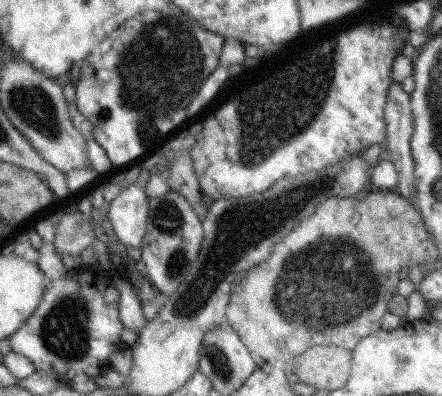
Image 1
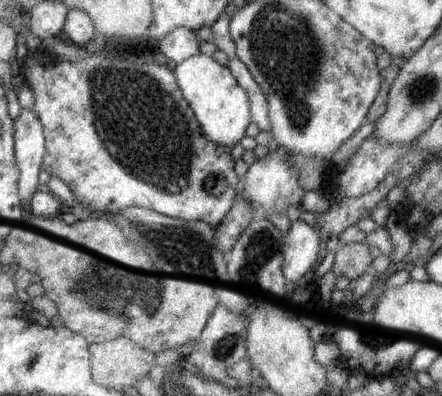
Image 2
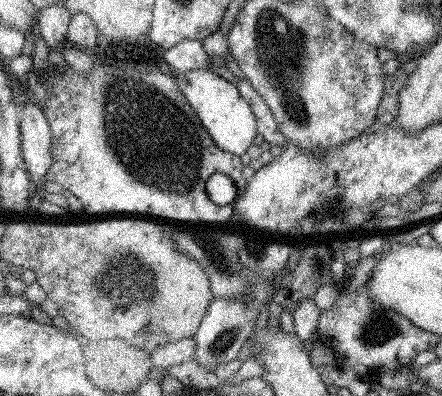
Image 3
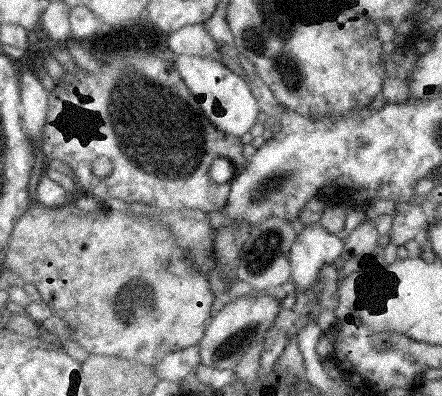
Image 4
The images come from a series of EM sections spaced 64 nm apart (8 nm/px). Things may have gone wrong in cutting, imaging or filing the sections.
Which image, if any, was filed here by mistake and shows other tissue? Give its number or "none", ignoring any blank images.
none

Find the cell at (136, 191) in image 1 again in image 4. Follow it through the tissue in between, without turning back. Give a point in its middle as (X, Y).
(318, 247)

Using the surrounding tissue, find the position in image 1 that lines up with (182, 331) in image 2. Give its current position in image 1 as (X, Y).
(259, 338)

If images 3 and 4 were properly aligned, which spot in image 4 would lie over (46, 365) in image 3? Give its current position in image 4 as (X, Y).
(46, 381)

